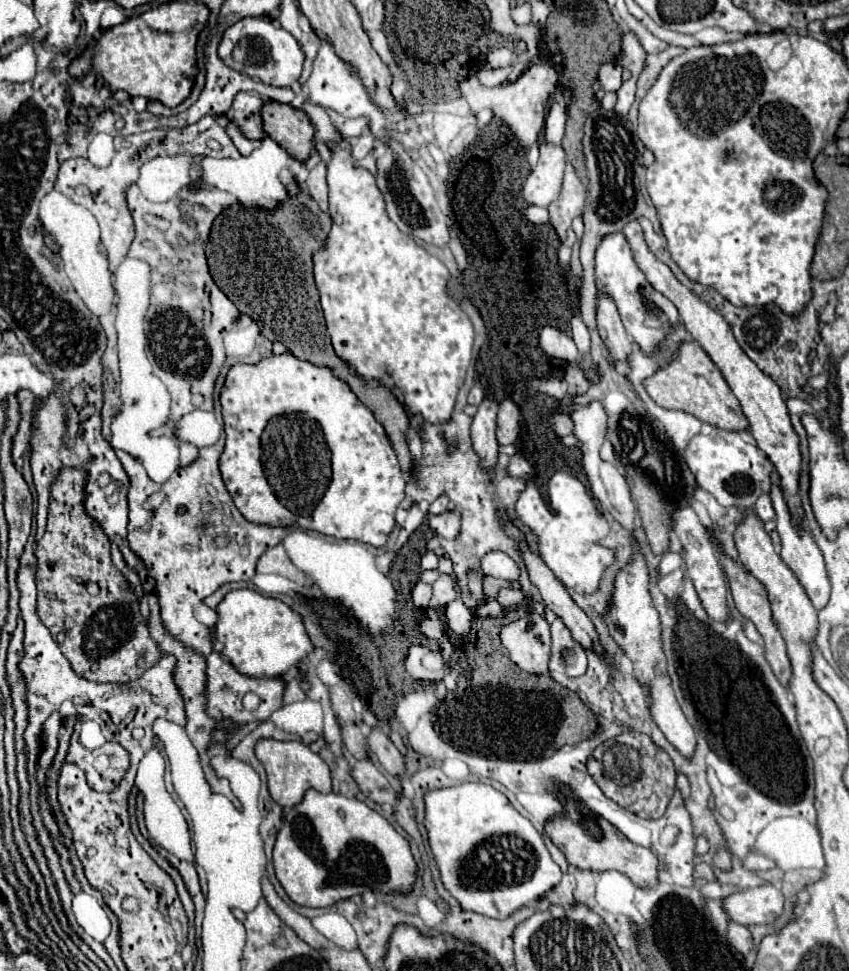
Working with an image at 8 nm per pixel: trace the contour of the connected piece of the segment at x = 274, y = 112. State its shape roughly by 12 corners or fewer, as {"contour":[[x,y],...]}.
{"contour":[[278,101],[264,105],[264,131],[304,163],[314,125],[304,111]]}

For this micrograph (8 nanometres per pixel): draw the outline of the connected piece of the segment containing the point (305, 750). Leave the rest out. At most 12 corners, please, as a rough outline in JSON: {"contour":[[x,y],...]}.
{"contour":[[260,739],[272,799],[332,793],[330,769],[300,741]]}

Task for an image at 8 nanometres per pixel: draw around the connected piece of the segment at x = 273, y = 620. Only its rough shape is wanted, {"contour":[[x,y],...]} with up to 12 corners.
{"contour":[[252,589],[218,605],[222,657],[280,677],[314,645],[302,615]]}

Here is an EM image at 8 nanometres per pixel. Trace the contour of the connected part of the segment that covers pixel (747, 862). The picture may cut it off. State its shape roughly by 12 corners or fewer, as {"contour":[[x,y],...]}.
{"contour":[[762,855],[744,859],[744,869],[766,871],[774,867],[770,859]]}

